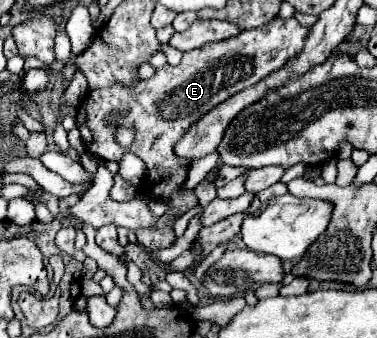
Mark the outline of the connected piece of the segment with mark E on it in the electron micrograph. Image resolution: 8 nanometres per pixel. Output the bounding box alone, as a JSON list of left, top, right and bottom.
[76,17,310,211]

